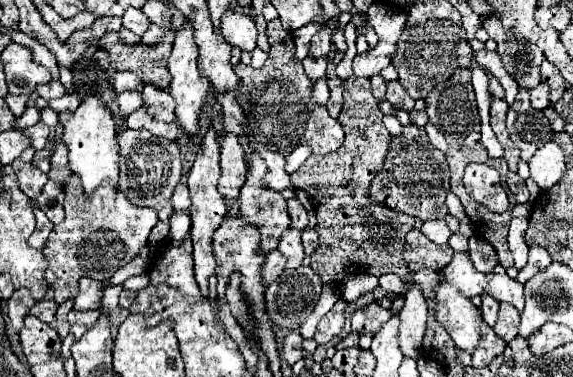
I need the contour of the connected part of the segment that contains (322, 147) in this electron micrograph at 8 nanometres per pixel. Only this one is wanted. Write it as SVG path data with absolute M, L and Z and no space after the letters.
M274 18L268 22L266 34L270 38L270 52L264 66L234 66L236 76L240 78L240 106L244 108L246 122L254 138L268 150L280 152L284 156L300 144L308 144L316 154L338 150L344 142L344 130L338 120L330 118L326 106L320 106L312 100L314 82L304 74L302 64L296 60L292 32L282 26L280 18Z

